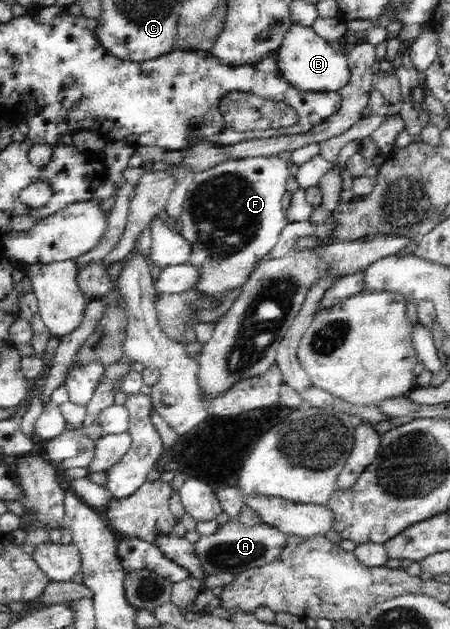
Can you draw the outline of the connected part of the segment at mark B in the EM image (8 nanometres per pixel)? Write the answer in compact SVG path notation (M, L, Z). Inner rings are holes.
M291 21L289 29L283 35L283 41L275 53L279 73L297 89L316 93L337 93L351 79L347 54L335 50L309 25Z

